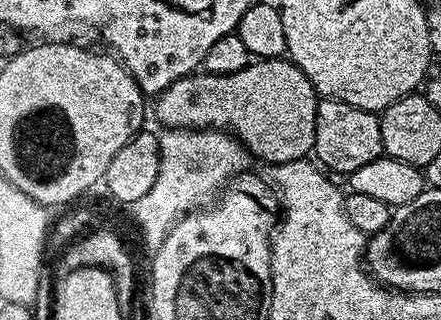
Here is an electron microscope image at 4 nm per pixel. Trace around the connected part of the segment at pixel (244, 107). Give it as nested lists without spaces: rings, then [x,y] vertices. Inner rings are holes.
[[[284,57],[253,60],[245,70],[234,74],[205,74],[200,76],[201,78],[197,77],[180,78],[175,84],[168,86],[156,99],[157,114],[166,122],[164,124],[166,127],[203,128],[209,126],[213,120],[213,106],[218,106],[219,109],[225,110],[226,116],[237,126],[241,126],[245,122],[245,118],[241,114],[246,114],[249,117],[253,126],[249,126],[245,130],[244,145],[252,153],[254,150],[259,157],[273,162],[272,164],[294,162],[296,158],[305,158],[308,155],[308,150],[310,153],[314,149],[313,128],[317,121],[319,95],[314,90],[311,80],[307,80],[307,76],[294,62],[288,61]]]

